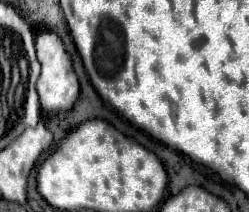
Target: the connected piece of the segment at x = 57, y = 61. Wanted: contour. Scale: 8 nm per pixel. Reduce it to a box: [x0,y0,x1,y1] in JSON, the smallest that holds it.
[36,31,80,113]

